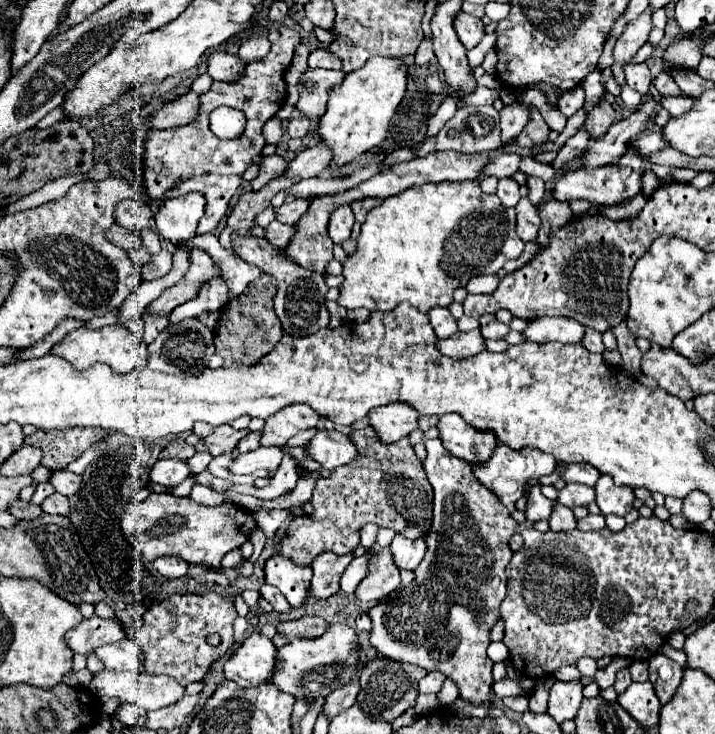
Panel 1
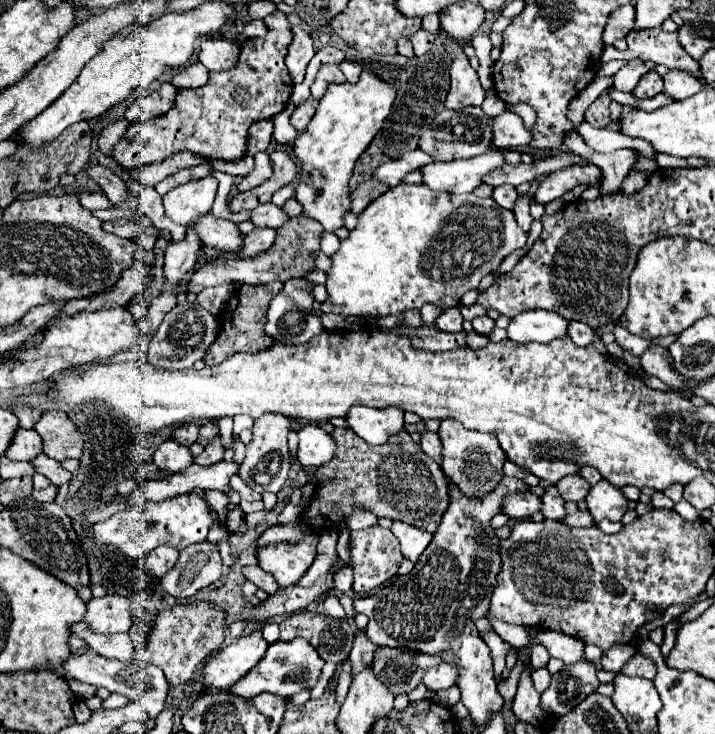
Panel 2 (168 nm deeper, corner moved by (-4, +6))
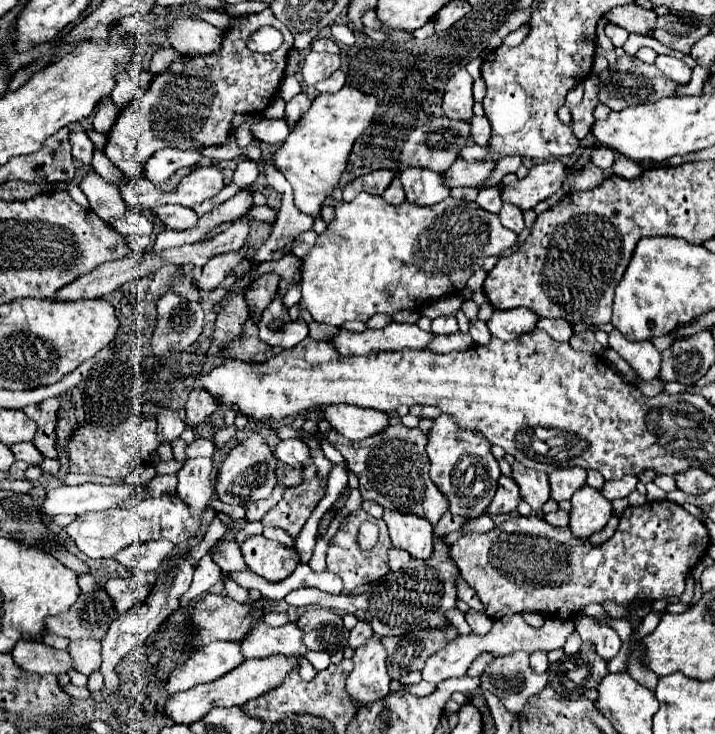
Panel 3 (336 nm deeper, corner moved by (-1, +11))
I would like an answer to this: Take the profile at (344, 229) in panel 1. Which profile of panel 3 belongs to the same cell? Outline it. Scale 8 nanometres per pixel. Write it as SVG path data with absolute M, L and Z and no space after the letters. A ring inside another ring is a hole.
M343 86L335 94L319 94L311 102L311 108L289 132L289 138L283 142L283 146L279 146L273 156L275 168L291 184L295 206L303 214L319 218L323 202L347 168L347 156L353 142L371 124L377 106L379 104L375 96L367 96L349 86Z

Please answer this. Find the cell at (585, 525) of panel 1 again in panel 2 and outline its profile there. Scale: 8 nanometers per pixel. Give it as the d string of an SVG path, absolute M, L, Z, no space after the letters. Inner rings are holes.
M578 511L578 513L574 513L574 515L566 515L566 517L562 519L562 523L570 525L570 527L592 527L592 525L594 525L592 515L590 515L590 513L582 513L582 511Z

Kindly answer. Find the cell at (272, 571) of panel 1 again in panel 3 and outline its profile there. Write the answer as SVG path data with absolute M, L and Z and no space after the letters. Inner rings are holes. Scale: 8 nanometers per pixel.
M263 536L245 538L241 542L241 552L247 568L269 582L285 580L299 564L295 548L283 548Z

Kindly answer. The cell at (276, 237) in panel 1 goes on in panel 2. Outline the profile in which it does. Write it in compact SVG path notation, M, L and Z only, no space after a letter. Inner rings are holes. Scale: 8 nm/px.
M254 229L252 233L248 233L244 237L244 247L238 255L240 257L254 257L254 255L270 249L276 239L276 233L278 233L278 229Z

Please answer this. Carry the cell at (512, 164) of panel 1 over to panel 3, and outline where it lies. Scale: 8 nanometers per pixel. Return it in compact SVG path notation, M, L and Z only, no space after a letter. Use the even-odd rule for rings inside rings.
M405 168L397 174L401 186L405 190L405 200L413 204L437 204L449 196L449 188L445 188L445 180L441 174L433 170L421 168Z

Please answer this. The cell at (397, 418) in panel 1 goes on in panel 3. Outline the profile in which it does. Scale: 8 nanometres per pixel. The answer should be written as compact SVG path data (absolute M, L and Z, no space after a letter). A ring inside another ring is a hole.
M333 404L325 408L323 418L345 438L363 440L381 432L389 422L385 412L373 412L371 408L353 408L345 404Z

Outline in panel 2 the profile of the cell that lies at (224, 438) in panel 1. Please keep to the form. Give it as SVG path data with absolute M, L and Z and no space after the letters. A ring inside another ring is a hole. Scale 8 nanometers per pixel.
M216 435L206 447L204 447L204 453L196 457L196 463L198 465L212 465L212 463L218 463L222 461L224 457L224 445L222 445L222 437Z

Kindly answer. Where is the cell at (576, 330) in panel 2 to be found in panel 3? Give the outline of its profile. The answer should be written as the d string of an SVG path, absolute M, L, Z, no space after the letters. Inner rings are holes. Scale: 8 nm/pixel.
M541 318L541 322L537 322L537 328L545 330L551 338L561 340L561 342L567 342L571 338L571 334L573 334L571 332L571 324L567 320L563 320L563 318L557 318L557 320Z

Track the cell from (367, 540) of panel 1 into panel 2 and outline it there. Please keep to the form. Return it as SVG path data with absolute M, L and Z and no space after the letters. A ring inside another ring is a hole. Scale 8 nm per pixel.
M358 511L358 513L354 513L352 517L348 517L348 521L346 521L346 525L348 525L348 529L352 529L352 531L358 531L358 529L368 529L368 527L374 527L378 523L378 519L372 515L372 513L366 513L366 511Z

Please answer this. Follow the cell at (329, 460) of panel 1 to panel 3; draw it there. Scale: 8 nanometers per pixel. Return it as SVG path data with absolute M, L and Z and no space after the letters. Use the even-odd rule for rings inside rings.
M289 438L279 442L279 446L275 448L275 456L285 464L285 466L301 466L307 464L307 460L311 458L309 454L309 446L301 440L301 438Z

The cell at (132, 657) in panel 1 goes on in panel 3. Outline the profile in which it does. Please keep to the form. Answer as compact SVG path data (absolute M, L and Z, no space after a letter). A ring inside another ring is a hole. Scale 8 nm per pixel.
M99 586L91 592L79 592L73 608L61 616L45 618L45 626L53 634L65 636L69 640L101 640L109 628L109 622L113 620L113 610L113 600L109 600L109 594Z

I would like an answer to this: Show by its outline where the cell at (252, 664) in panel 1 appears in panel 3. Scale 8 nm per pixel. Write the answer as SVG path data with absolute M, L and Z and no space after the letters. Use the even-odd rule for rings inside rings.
M211 642L171 670L165 682L165 692L175 694L197 684L213 682L237 668L241 662L241 642Z

